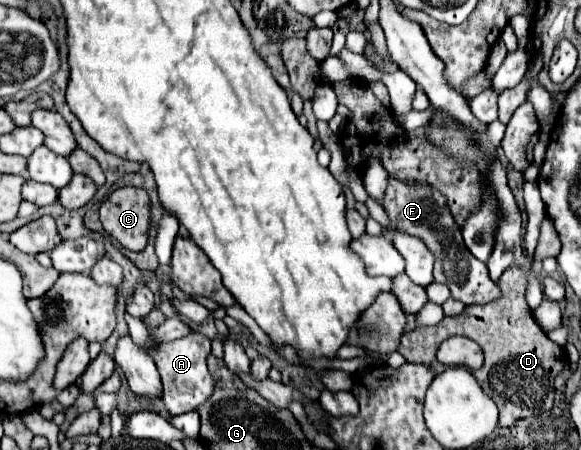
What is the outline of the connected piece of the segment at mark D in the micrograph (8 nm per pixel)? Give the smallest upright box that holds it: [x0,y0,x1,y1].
[399,268,565,426]

